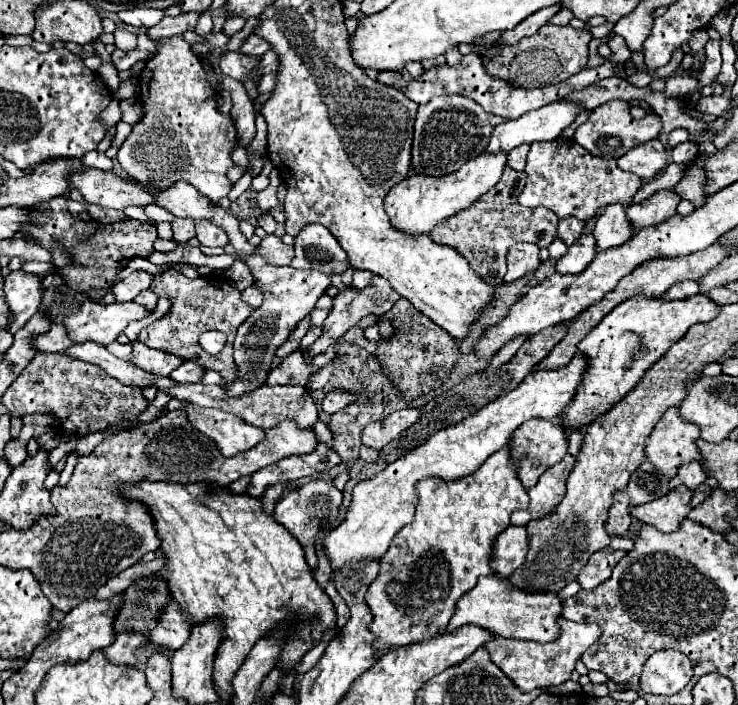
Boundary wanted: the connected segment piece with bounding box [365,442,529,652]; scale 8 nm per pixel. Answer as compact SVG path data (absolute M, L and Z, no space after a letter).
M509 442L493 456L489 456L485 464L469 476L451 482L431 476L415 486L419 494L415 520L407 524L391 544L391 570L389 570L389 556L379 560L381 566L379 574L365 594L365 602L373 612L369 630L375 636L373 642L375 650L383 652L393 646L407 646L435 638L447 626L459 596L471 590L471 586L475 586L479 576L493 574L489 566L489 554L495 536L509 526L509 518L515 510L525 510L529 506L529 496L523 484L519 482L517 470L519 470L517 458L513 458L513 446Z

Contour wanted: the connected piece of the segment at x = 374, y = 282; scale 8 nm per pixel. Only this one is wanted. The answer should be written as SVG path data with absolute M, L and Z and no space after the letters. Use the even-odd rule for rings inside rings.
M373 276L369 286L363 288L363 290L353 290L353 288L345 288L345 290L339 290L337 296L333 298L333 310L329 312L325 324L323 324L323 334L309 346L307 352L303 352L303 356L307 360L315 358L317 354L325 352L331 344L335 344L351 326L355 326L363 316L367 314L377 314L377 316L383 316L387 310L391 310L391 306L399 300L397 292L391 288L391 284L387 284L387 280L383 276Z

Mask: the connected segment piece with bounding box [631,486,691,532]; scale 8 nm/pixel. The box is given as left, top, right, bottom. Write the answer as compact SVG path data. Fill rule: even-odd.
M679 486L653 502L633 506L631 516L635 516L639 522L655 526L661 532L675 532L675 528L679 528L679 522L691 510L689 500L691 500L691 490Z

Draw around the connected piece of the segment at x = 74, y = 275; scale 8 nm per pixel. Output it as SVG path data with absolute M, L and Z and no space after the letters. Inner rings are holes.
M39 204L29 214L29 222L21 224L19 232L27 242L35 242L51 252L55 274L61 276L65 284L75 292L109 290L123 270L123 260L153 254L155 242L155 226L149 222L127 218L111 224L101 224L97 220L75 218L69 210L51 210L47 208L47 204Z

